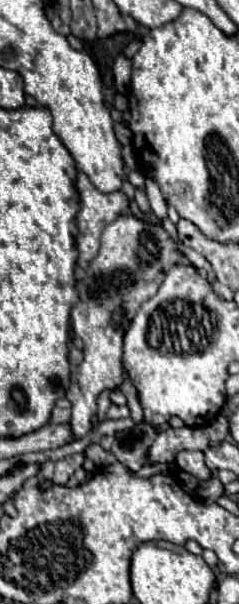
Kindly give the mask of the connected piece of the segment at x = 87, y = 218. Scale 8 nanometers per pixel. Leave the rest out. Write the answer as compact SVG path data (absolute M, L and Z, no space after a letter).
M79 171L77 175L77 191L81 195L81 209L75 217L77 221L77 237L75 245L79 251L79 265L87 267L89 261L99 251L99 237L105 225L115 221L123 209L129 207L127 197L121 191L101 193L93 187L89 177Z

